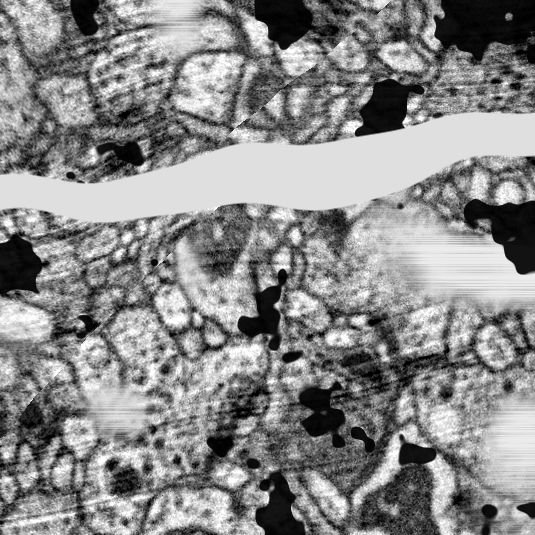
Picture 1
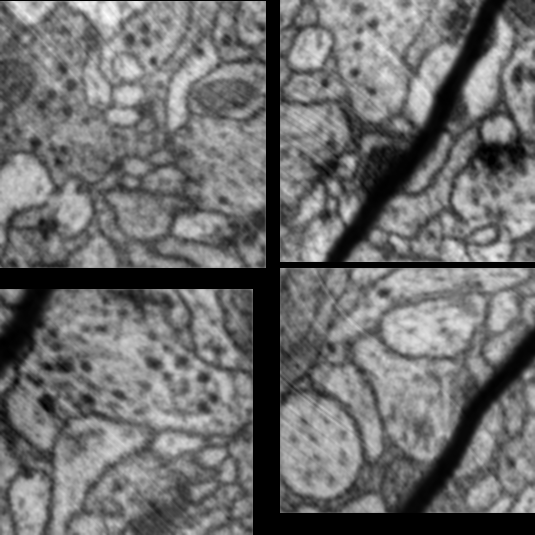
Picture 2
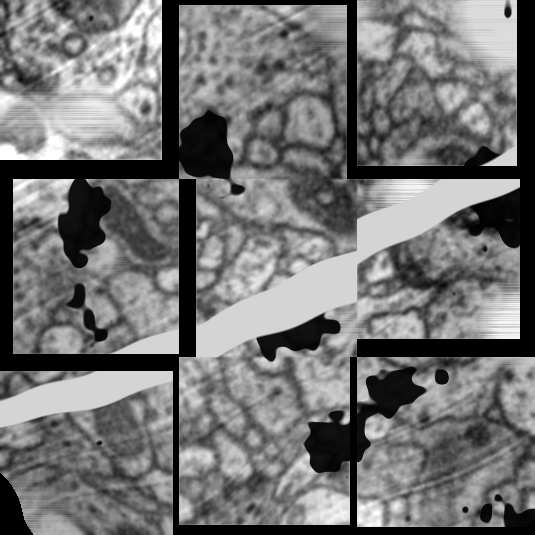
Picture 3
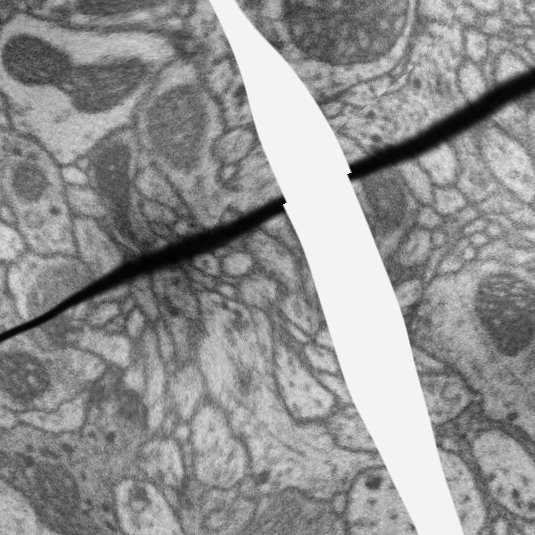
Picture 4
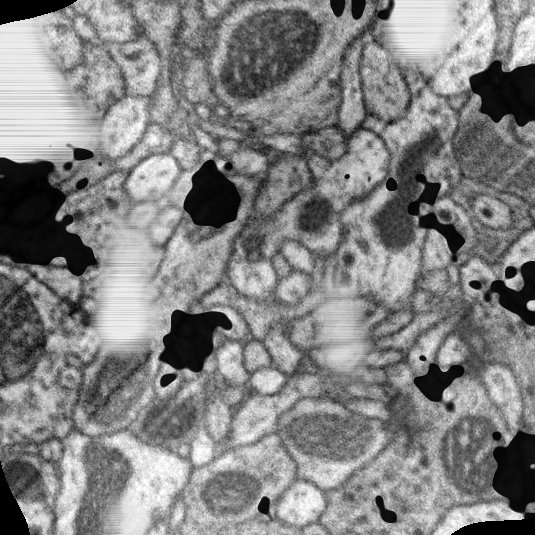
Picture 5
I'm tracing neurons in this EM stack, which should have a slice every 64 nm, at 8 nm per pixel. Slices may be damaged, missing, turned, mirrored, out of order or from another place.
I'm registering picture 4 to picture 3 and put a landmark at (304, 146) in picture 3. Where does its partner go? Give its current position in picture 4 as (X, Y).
(420, 166)

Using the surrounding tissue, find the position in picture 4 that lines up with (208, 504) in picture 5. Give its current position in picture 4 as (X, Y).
(22, 161)

